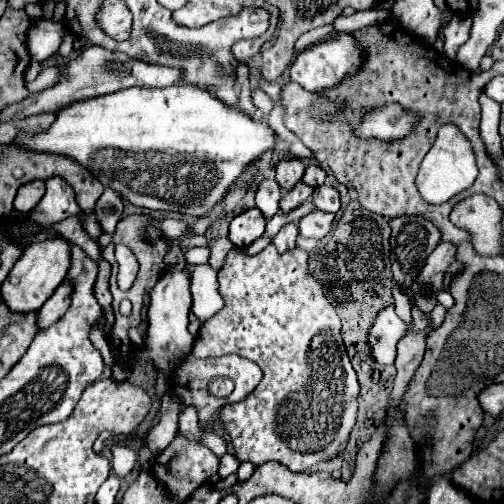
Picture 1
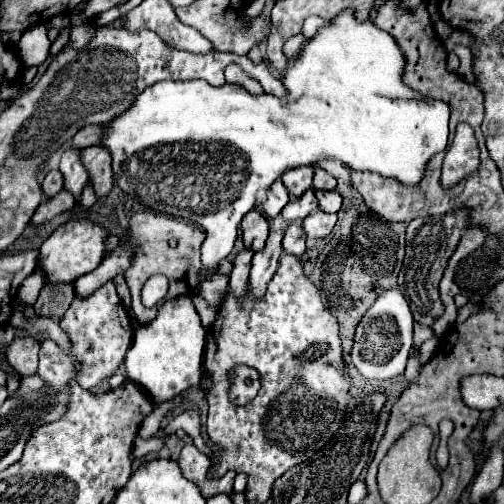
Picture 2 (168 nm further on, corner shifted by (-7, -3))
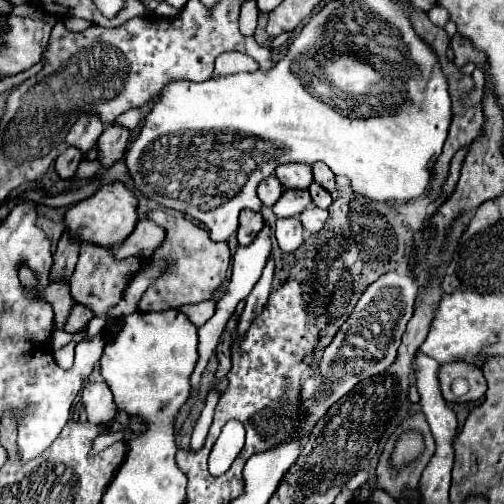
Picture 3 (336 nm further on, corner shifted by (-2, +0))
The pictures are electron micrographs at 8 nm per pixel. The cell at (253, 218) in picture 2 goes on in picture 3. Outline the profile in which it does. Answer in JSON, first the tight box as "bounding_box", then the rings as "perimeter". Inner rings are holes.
{"bounding_box":[238,210,264,246],"perimeter":[[[242,210],[240,214],[240,228],[238,228],[238,242],[240,246],[248,246],[264,228],[264,218],[260,212]]]}

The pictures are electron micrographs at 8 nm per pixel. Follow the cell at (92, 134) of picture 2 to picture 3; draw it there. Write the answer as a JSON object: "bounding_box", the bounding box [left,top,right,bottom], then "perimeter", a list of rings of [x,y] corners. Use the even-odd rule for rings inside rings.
{"bounding_box":[112,104,150,132],"perimeter":[[[146,104],[144,108],[138,108],[138,110],[124,112],[124,114],[120,114],[112,124],[114,124],[114,126],[122,126],[122,128],[126,128],[126,130],[134,132],[134,128],[138,126],[138,122],[142,120],[142,116],[146,114],[146,110],[148,110],[148,108],[150,108],[150,104]]]}

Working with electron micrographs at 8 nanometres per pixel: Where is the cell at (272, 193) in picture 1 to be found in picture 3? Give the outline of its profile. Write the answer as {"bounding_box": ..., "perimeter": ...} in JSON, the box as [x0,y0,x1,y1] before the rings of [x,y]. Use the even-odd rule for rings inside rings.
{"bounding_box":[258,174,282,208],"perimeter":[[[274,174],[270,178],[266,178],[266,180],[262,180],[262,184],[258,186],[258,198],[268,208],[272,208],[278,202],[280,196],[282,196],[282,184],[278,182],[278,178]]]}

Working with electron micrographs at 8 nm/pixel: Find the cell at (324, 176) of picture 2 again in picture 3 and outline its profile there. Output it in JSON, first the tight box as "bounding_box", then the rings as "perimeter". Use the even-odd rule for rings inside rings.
{"bounding_box":[312,162,336,192],"perimeter":[[[316,162],[312,166],[312,170],[314,170],[314,182],[316,184],[320,184],[322,188],[326,188],[328,192],[334,192],[336,190],[336,186],[334,186],[334,174],[332,174],[332,170],[326,164]]]}

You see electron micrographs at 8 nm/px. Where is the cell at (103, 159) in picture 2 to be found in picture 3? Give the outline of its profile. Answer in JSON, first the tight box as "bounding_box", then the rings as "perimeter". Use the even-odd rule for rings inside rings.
{"bounding_box":[98,126,128,168],"perimeter":[[[106,126],[102,136],[98,138],[98,162],[102,168],[110,168],[114,162],[118,162],[128,146],[128,130],[120,126]]]}

